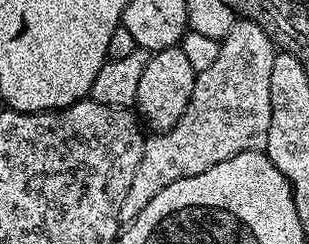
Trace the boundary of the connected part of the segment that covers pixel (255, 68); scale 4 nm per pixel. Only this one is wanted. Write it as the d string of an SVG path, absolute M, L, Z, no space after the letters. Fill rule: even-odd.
M238 19L220 41L217 57L196 73L194 90L186 109L174 125L165 131L150 135L145 142L143 158L137 163L135 178L131 178L131 190L123 198L122 225L132 222L171 182L179 178L191 178L227 162L240 152L257 150L264 145L267 130L271 126L271 66L275 45L263 29L250 20Z

